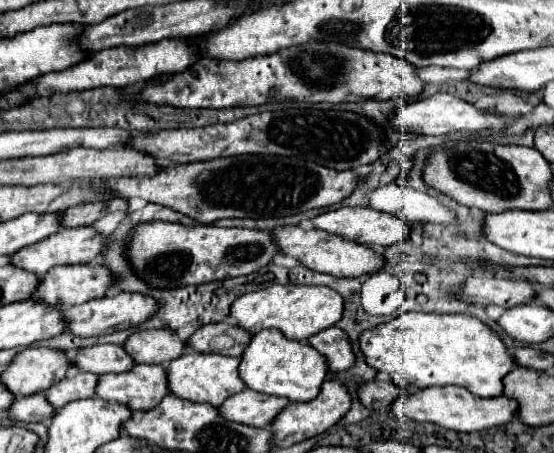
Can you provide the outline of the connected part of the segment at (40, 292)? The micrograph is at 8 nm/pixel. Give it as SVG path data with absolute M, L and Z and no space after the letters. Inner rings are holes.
M61 265L53 267L37 287L33 297L53 305L81 305L91 299L105 297L109 287L115 285L115 277L105 265Z

